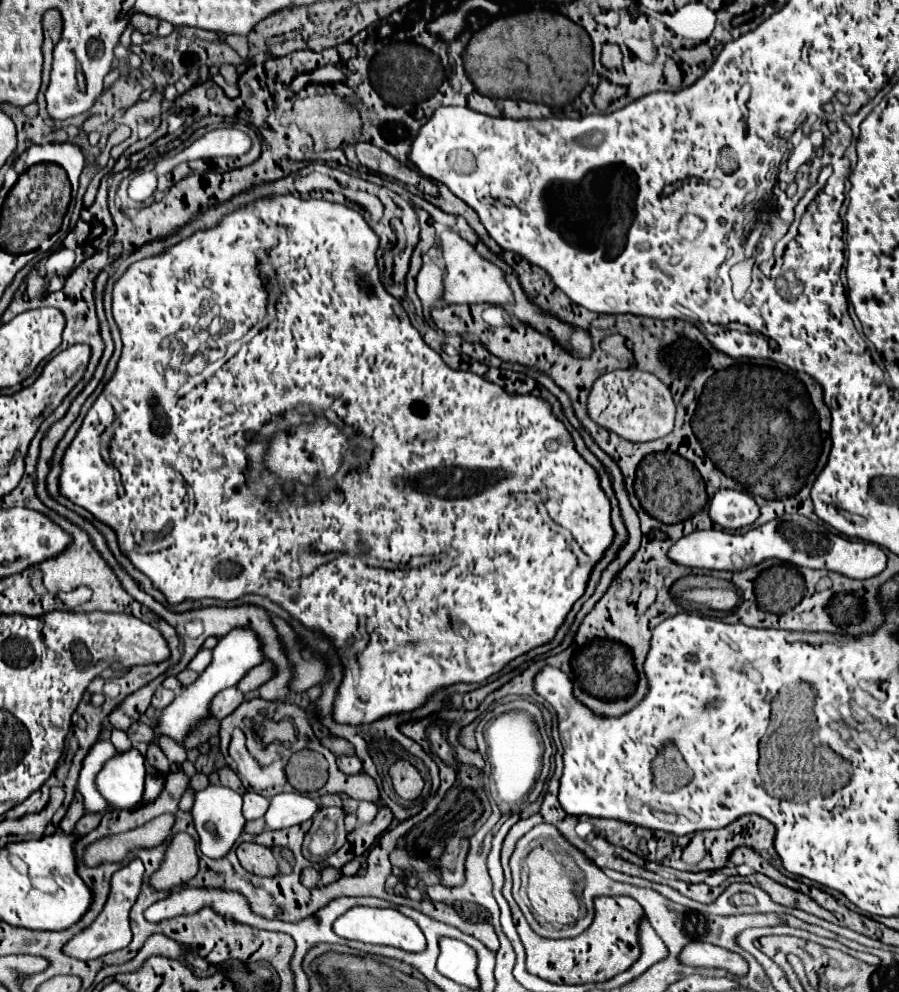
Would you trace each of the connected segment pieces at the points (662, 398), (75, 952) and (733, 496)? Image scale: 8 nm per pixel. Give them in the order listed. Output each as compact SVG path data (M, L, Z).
M618 369L604 373L594 381L588 395L588 415L600 427L620 435L622 439L642 443L660 439L674 429L676 405L672 393L656 375L640 369Z
M134 859L126 867L118 869L112 875L112 891L110 891L110 897L108 897L102 913L98 915L98 919L88 929L84 929L82 933L78 933L76 937L72 937L68 941L68 945L64 947L64 953L68 953L70 957L76 957L76 959L82 959L82 961L90 961L90 959L96 959L100 955L128 947L128 943L132 941L132 931L128 925L128 913L130 913L130 909L132 909L132 905L140 893L142 877L144 877L144 865L140 859Z
M720 489L708 501L708 515L724 529L738 529L758 519L758 505L750 495L734 489Z

